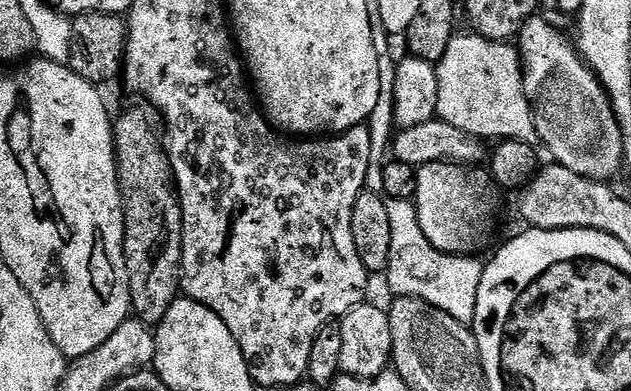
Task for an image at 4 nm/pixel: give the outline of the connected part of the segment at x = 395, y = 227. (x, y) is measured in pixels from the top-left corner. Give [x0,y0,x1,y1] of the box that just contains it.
[385,198,485,323]

